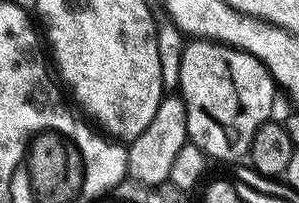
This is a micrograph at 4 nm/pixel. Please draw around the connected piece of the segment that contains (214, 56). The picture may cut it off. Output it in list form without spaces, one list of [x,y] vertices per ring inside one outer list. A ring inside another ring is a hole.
[[[209,39],[190,40],[183,56],[179,59],[179,88],[187,114],[187,137],[197,144],[212,160],[233,159],[239,161],[250,152],[253,133],[272,118],[271,110],[275,107],[277,88],[275,79],[267,71],[266,65],[257,57],[226,43],[212,43]]]

